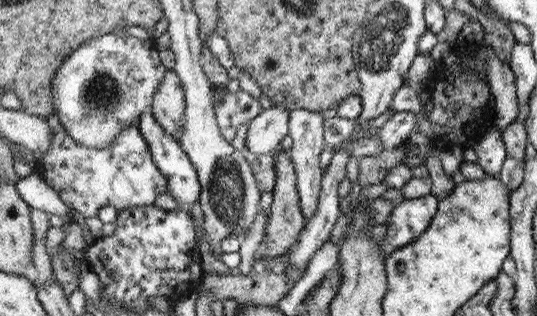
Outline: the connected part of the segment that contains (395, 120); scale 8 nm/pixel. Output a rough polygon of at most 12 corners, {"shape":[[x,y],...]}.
{"shape":[[397,110],[375,137],[383,150],[403,145],[416,114]]}

